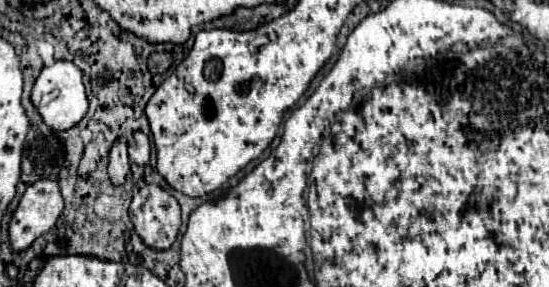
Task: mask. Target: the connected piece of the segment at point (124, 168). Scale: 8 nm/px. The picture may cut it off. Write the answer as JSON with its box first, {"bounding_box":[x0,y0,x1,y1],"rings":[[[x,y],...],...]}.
{"bounding_box":[109,140,131,184],"rings":[[[117,140],[111,146],[111,152],[109,152],[109,176],[111,176],[111,182],[113,184],[123,184],[129,168],[131,168],[131,160],[129,160],[129,154],[127,154],[127,142]]]}

